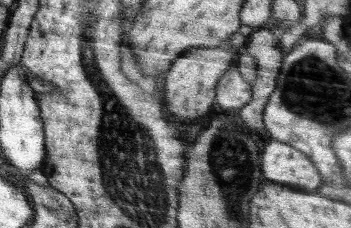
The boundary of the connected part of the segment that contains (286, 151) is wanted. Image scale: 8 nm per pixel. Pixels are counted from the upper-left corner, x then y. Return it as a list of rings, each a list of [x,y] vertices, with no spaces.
[[[274,139],[262,154],[262,172],[272,182],[294,184],[304,190],[316,190],[324,183],[314,163],[303,152]]]

